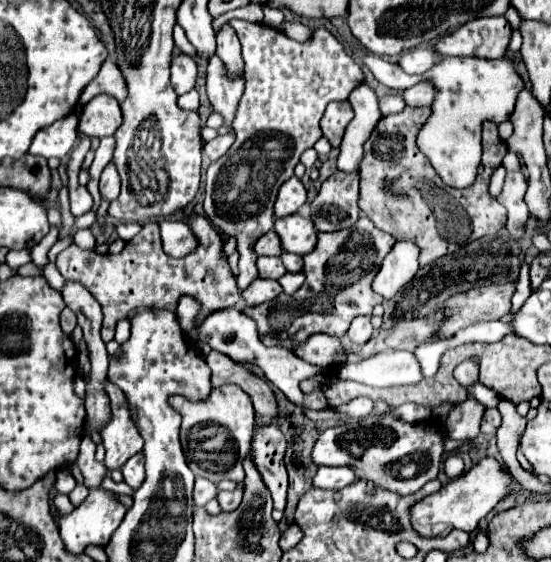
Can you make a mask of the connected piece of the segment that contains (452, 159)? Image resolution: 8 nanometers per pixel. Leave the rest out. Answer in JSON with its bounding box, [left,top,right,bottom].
[364,55,524,189]

